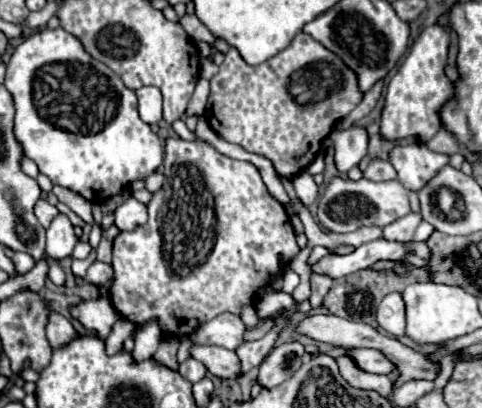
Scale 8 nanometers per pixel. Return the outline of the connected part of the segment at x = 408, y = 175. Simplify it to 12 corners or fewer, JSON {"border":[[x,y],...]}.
{"border":[[424,143],[396,145],[390,161],[406,189],[420,191],[448,155]]}

